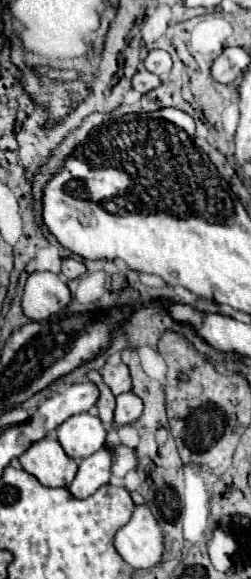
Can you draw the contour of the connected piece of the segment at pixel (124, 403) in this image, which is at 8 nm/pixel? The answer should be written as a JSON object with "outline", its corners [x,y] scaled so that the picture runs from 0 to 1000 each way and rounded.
{"outline":[[[498,677],[466,684],[466,705],[458,705],[458,732],[530,732],[570,712],[570,691],[538,684],[530,677]]]}

